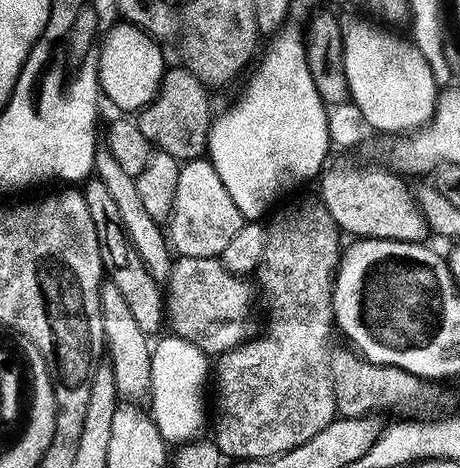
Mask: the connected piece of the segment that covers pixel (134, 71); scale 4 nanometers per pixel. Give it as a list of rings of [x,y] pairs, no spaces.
[[[117,22],[104,36],[100,44],[100,61],[98,62],[98,78],[100,79],[100,91],[105,101],[109,100],[116,108],[121,108],[121,113],[135,114],[145,108],[156,96],[160,83],[166,71],[164,64],[164,52],[161,45],[150,33],[142,31],[138,26]]]

